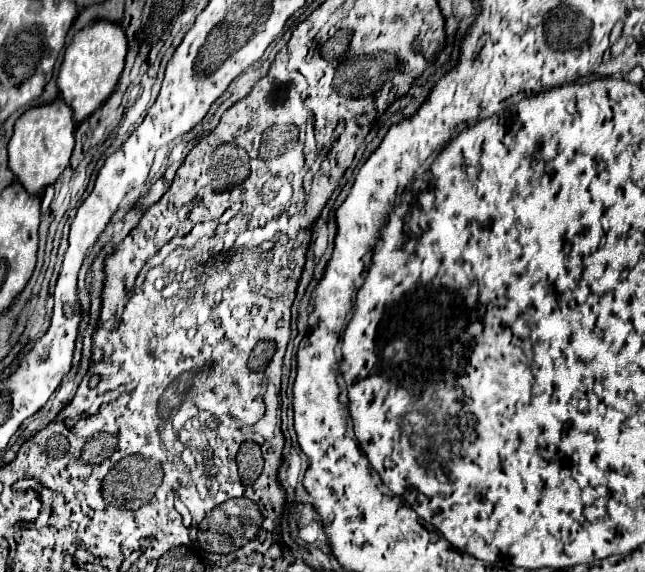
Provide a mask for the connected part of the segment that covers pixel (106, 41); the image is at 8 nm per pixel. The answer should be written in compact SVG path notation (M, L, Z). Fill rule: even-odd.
M109 20L93 22L73 36L71 44L65 50L57 84L61 98L65 100L65 104L71 106L73 118L77 122L91 116L113 94L123 72L125 56L127 56L127 36L119 24L113 24Z

